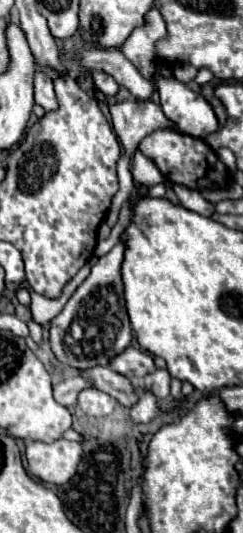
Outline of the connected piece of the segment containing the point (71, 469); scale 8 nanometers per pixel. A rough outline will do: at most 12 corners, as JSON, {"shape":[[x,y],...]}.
{"shape":[[27,442],[29,470],[55,486],[75,476],[81,442]]}

